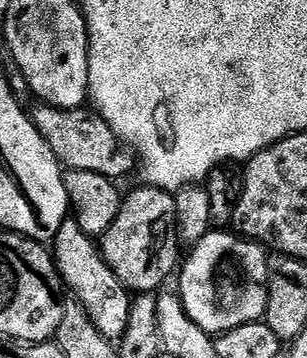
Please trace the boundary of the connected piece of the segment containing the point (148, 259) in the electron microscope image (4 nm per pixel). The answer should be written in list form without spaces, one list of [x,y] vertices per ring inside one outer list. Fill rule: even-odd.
[[[142,185],[119,204],[119,212],[101,237],[103,259],[124,287],[132,293],[155,293],[167,278],[176,274],[181,263],[176,196],[159,187]]]

